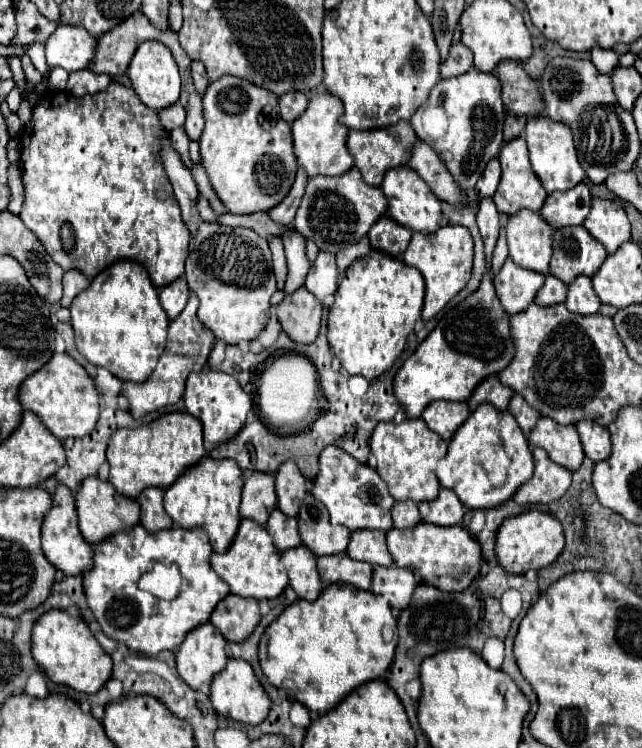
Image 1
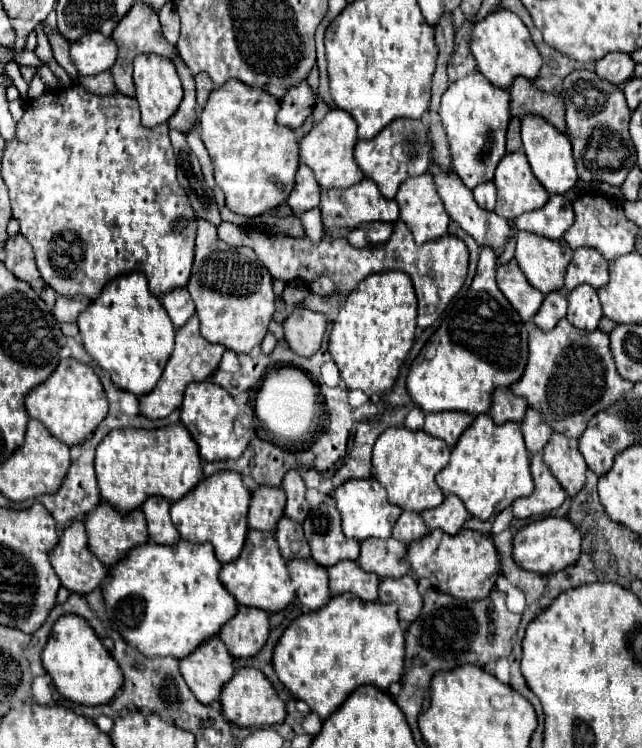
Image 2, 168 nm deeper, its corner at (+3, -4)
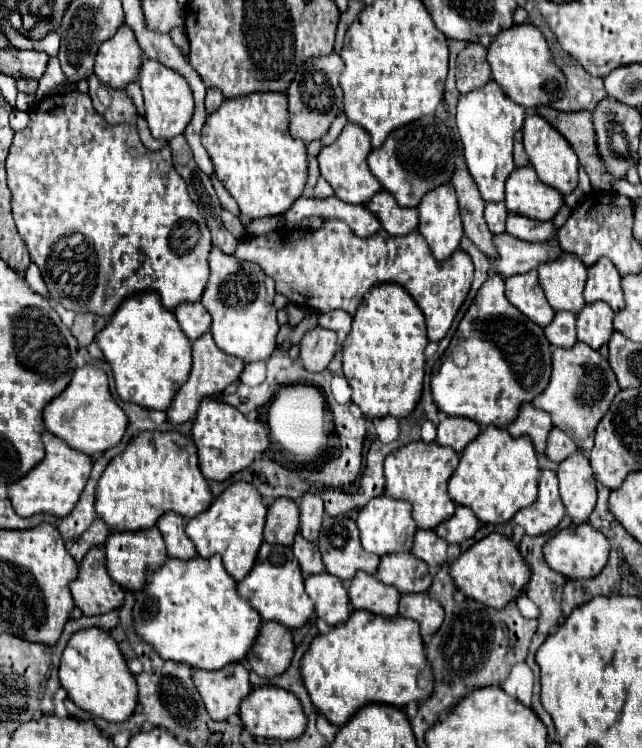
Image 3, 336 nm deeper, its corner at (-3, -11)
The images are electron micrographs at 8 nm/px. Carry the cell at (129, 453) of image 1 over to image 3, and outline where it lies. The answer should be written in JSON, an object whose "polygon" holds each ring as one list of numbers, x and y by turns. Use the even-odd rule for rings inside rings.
{"polygon":[[143,431,131,439,131,443,111,459,97,483,95,511,109,525,111,531,137,531,143,527,153,527,157,517,165,511,175,511,187,519,203,513,213,501,207,479,201,475,197,465,197,447,191,437,183,437,175,431]]}

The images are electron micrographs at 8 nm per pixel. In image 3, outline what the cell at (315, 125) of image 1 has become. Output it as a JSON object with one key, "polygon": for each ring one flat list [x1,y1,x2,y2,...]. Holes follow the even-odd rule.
{"polygon":[[347,123,341,131,341,135,335,139,335,143,325,145,321,149,321,153,317,155,319,159,319,169,321,169,321,177,333,187,335,195,347,203,355,203,355,205,363,205,367,203,367,199,371,195,375,195,377,191,381,191,381,183,371,175,369,167,367,167,367,155,371,151,371,139,367,135,367,131,363,131,363,127,355,125,355,123]]}

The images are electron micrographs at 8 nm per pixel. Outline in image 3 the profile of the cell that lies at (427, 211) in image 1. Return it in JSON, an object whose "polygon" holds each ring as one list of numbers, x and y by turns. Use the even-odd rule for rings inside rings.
{"polygon":[[441,185,441,187,429,191,427,195,423,195,421,203,417,205,417,211,419,211,417,229,429,243,429,249,435,259,443,261,443,259,447,259,447,255,451,255,451,251,459,249,459,239,463,237,463,223,461,223,461,215,459,215,457,195,451,185]]}

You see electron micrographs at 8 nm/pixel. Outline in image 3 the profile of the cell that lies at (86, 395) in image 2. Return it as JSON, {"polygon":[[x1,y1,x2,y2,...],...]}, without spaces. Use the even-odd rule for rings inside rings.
{"polygon":[[85,365,75,369,71,383,43,409,43,423,47,431,63,439,69,447,95,455,119,443,127,427,127,415,109,393,107,375,97,367]]}

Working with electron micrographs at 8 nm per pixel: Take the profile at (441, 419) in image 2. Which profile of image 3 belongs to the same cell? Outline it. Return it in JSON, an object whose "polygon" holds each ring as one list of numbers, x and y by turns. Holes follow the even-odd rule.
{"polygon":[[441,417,437,425,437,437,435,443,453,447,457,453,461,453,477,435,481,433,479,423,465,419,465,417]]}

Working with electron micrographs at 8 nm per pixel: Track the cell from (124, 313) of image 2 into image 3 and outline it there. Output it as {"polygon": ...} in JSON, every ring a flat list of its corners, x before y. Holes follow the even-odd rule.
{"polygon":[[139,291,127,297,111,315,109,323,95,335,95,343,103,351,103,357,113,371,117,395,123,401,137,403,145,409,165,411,191,371,191,341,183,335,183,331,179,331,175,315,161,305,161,299,155,291]]}

